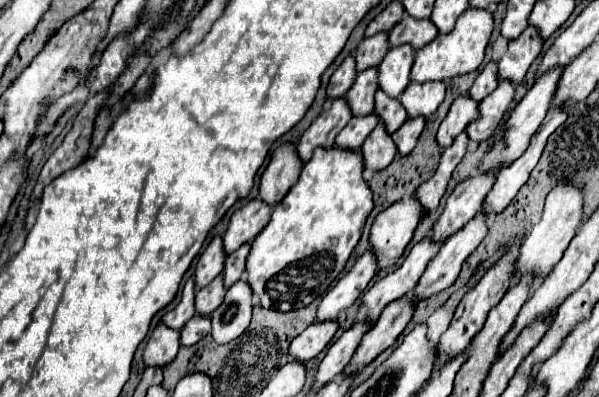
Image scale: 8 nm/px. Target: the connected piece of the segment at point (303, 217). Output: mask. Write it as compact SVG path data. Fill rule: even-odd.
M332 147L330 151L314 151L312 159L302 167L300 179L288 191L288 195L274 207L270 223L262 229L262 233L250 245L250 253L246 257L246 281L252 287L252 293L260 307L274 311L294 311L310 305L314 299L322 297L328 287L342 273L352 249L356 247L366 217L370 215L374 203L370 195L368 183L362 179L362 155L360 151L338 151ZM286 271L286 281L270 281L272 277Z

